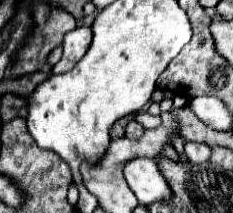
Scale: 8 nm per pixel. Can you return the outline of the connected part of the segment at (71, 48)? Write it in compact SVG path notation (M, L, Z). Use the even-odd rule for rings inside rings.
M78 26L74 30L70 30L66 36L64 36L64 42L62 42L62 58L54 64L52 68L52 74L62 74L62 72L68 72L88 50L92 42L92 28L90 26Z

